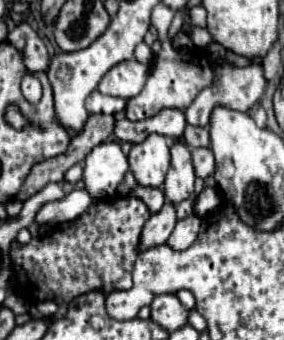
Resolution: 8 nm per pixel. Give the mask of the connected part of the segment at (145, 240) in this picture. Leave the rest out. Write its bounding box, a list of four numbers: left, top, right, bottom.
[138,204,176,252]

